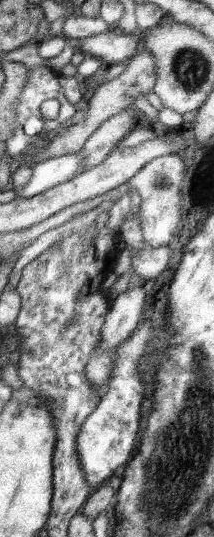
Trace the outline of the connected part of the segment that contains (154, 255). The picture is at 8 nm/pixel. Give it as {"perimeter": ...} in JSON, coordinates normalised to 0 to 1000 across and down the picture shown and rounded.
{"perimeter":[[[668,458],[645,473],[617,471],[612,497],[626,512],[650,512],[650,520],[724,520],[785,501],[794,479],[799,464],[785,458],[734,462]]]}

